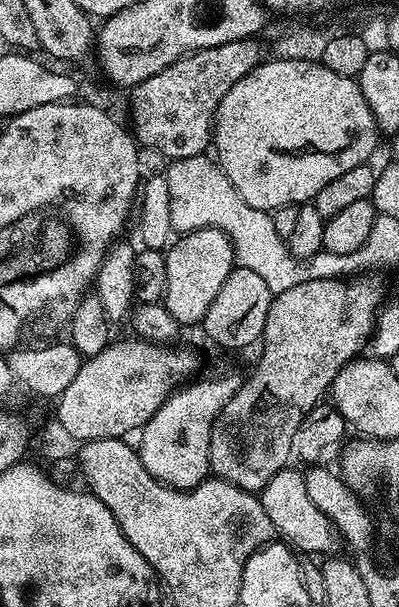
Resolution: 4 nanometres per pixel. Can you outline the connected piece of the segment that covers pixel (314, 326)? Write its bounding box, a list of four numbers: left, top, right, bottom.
[208,278,382,494]

